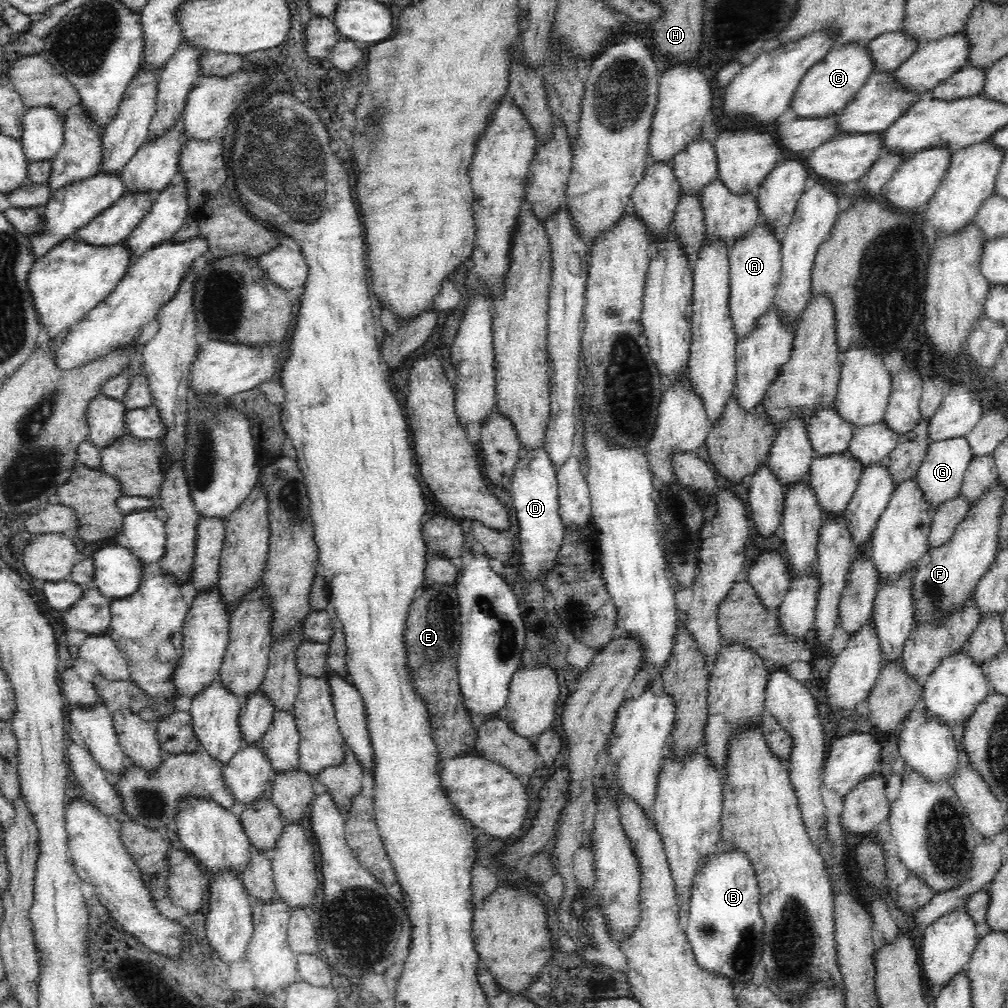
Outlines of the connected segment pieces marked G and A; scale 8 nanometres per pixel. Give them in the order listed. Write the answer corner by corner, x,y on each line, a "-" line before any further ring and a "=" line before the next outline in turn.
955,436
944,440
932,441
927,446
925,457
917,470
920,487
932,503
932,507
939,505
943,500
954,497
960,492
963,484
963,474
972,458
972,447
968,443
968,437
=
759,218
758,223
754,225
748,232
742,233
734,244
729,246
729,270
730,270
730,312
732,322
734,323
734,331
736,331
737,338
748,334
757,319
757,316
763,312
773,303
774,296
778,289
778,282
780,282
780,270
782,264
782,238
780,233
777,233
777,227
769,224
764,219

